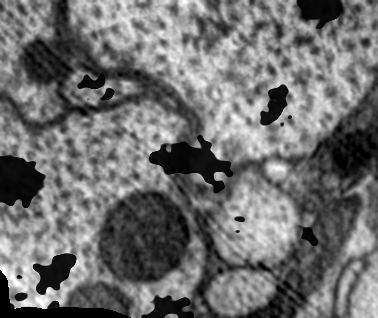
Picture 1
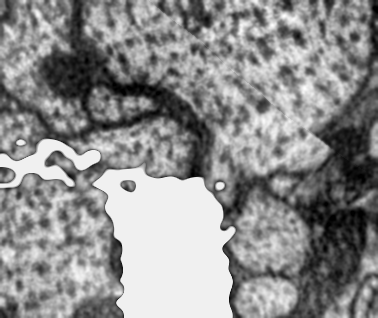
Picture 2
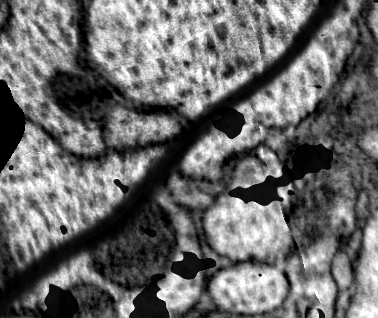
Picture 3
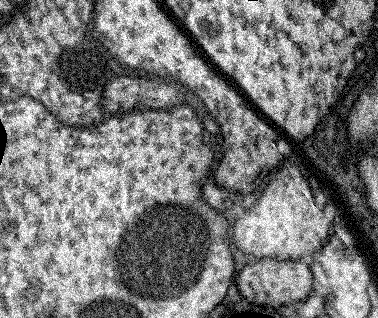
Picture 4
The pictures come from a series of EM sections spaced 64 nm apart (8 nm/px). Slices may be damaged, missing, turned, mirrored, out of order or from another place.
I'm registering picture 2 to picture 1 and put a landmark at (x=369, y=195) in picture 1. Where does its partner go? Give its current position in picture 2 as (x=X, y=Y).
(x=375, y=207)

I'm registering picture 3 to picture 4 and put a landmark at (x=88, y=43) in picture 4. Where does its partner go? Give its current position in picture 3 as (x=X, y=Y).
(x=84, y=72)

